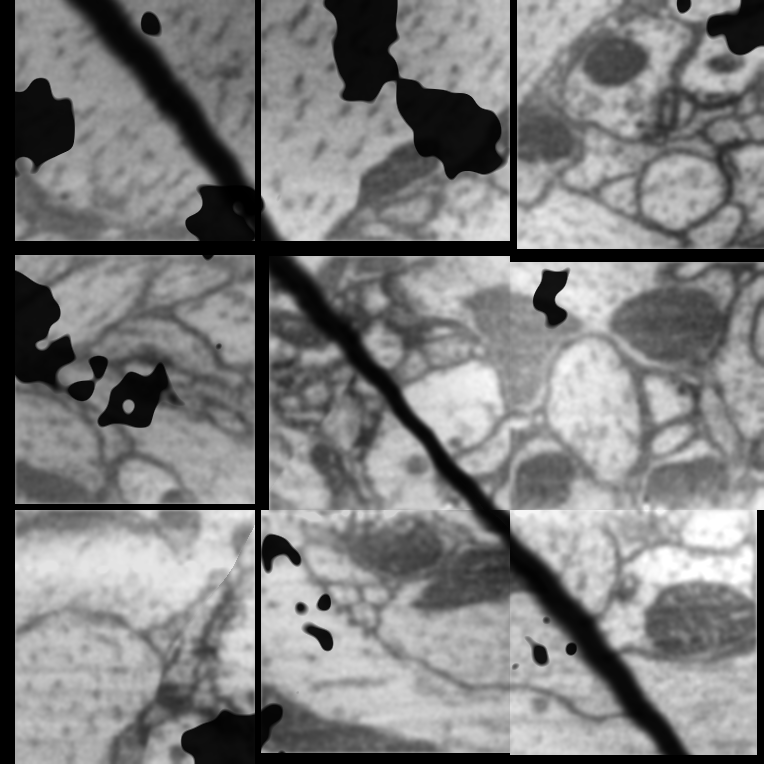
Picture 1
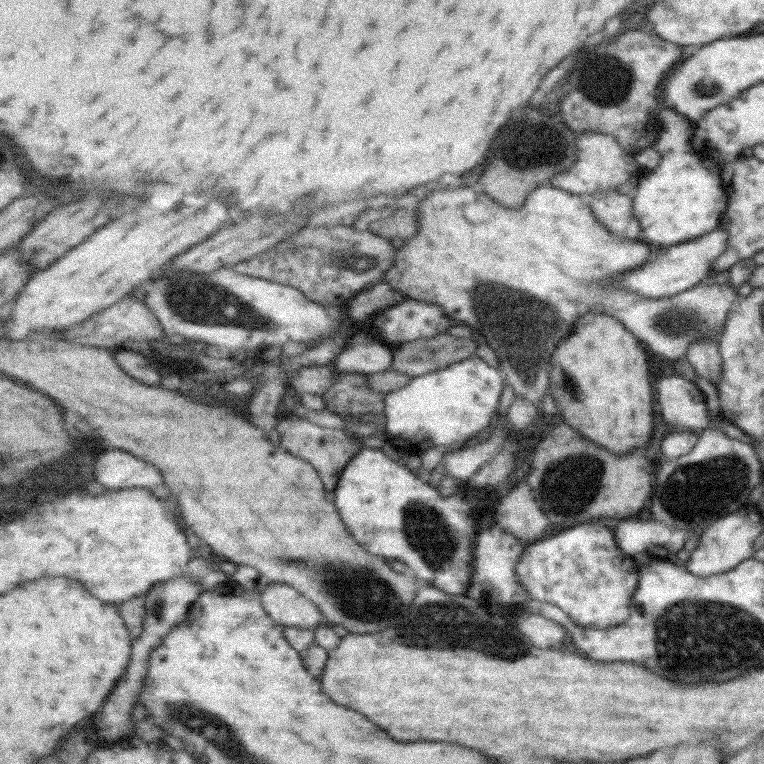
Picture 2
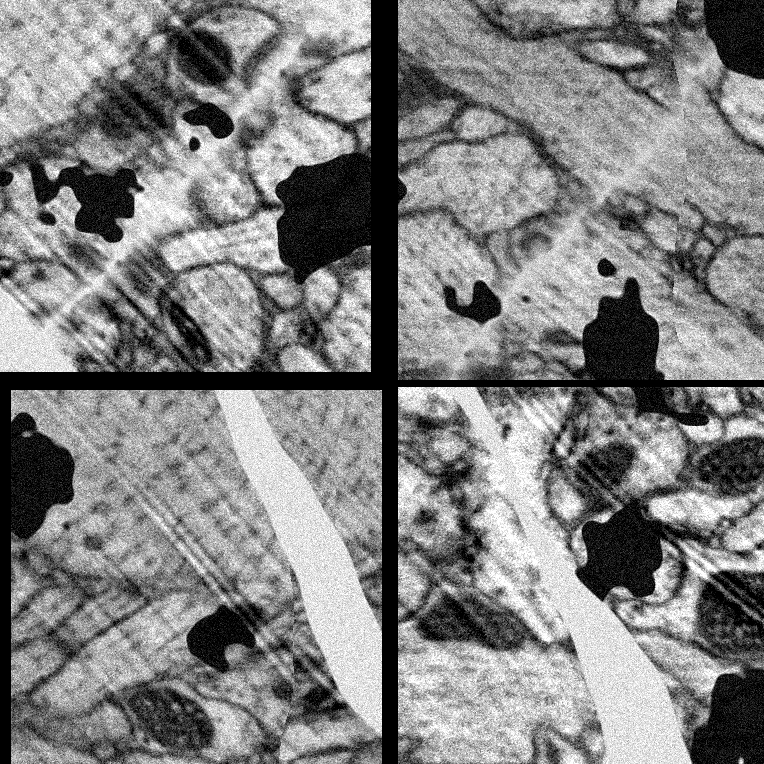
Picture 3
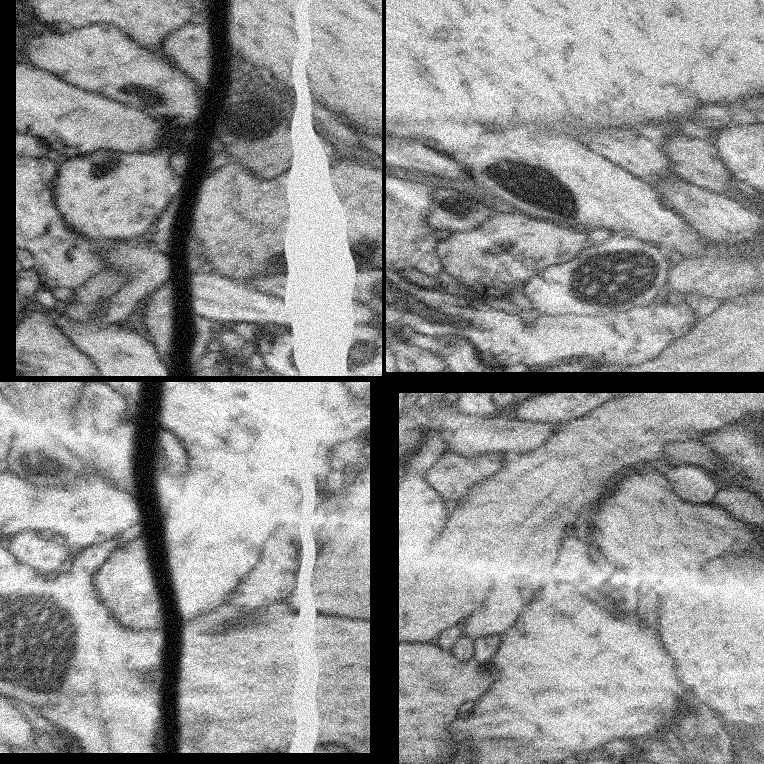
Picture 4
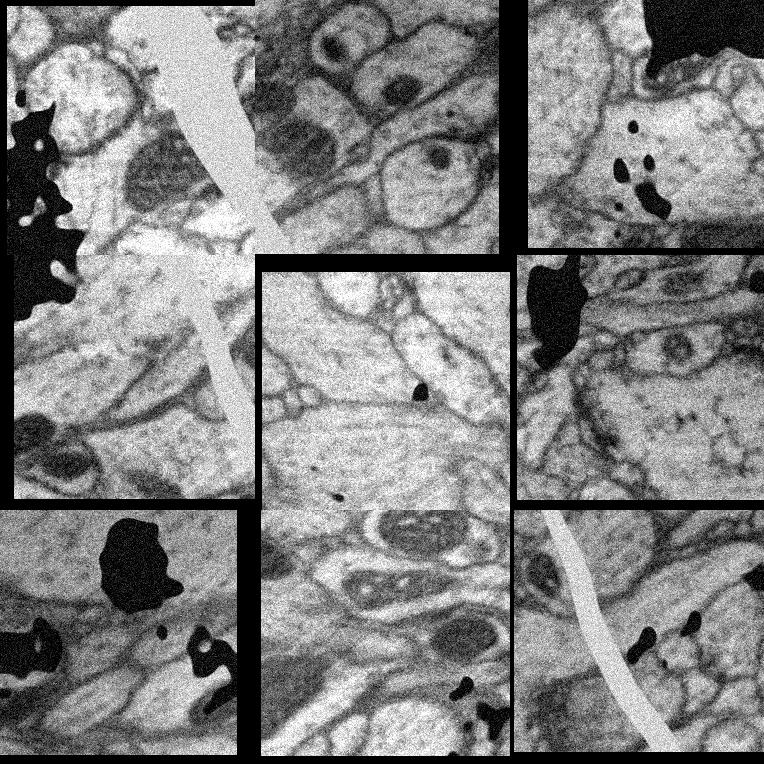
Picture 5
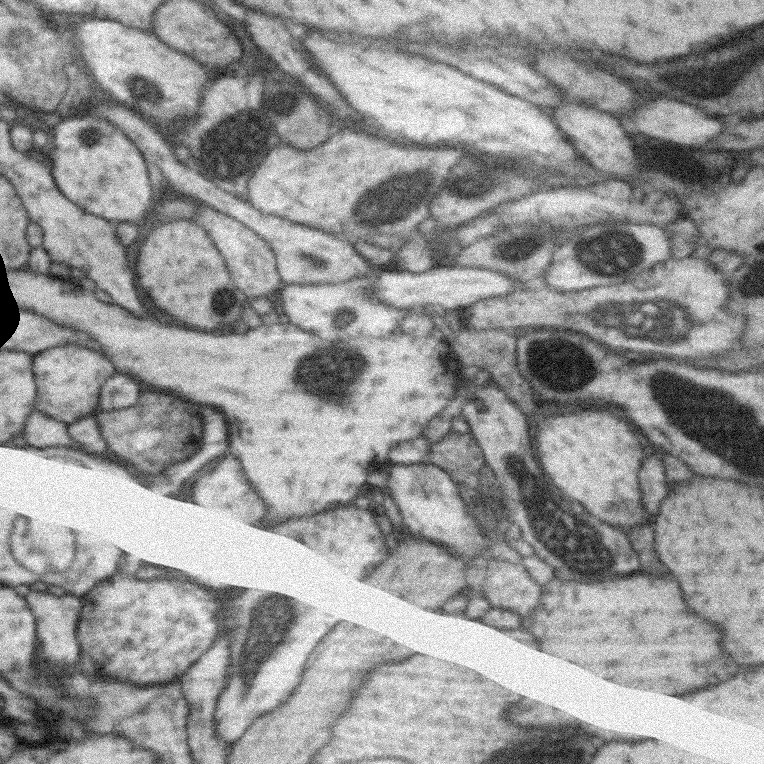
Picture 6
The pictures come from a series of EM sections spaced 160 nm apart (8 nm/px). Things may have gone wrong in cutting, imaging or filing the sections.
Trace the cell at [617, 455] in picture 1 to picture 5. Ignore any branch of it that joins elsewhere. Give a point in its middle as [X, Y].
[600, 552]

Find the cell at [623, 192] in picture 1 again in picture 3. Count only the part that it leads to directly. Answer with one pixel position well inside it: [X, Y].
[225, 195]

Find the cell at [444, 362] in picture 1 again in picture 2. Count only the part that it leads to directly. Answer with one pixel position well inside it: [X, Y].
[425, 356]

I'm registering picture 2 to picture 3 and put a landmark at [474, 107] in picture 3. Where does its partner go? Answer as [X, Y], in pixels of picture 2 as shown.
[113, 452]

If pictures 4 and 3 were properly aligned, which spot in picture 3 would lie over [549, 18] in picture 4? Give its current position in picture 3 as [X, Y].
[224, 449]

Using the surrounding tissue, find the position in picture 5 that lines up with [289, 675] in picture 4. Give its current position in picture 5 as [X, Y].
[425, 455]

